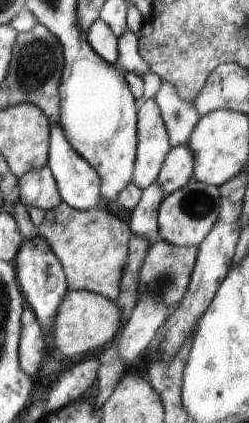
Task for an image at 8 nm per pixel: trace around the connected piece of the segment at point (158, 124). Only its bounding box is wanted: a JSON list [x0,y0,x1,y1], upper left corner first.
[134,98,173,190]

